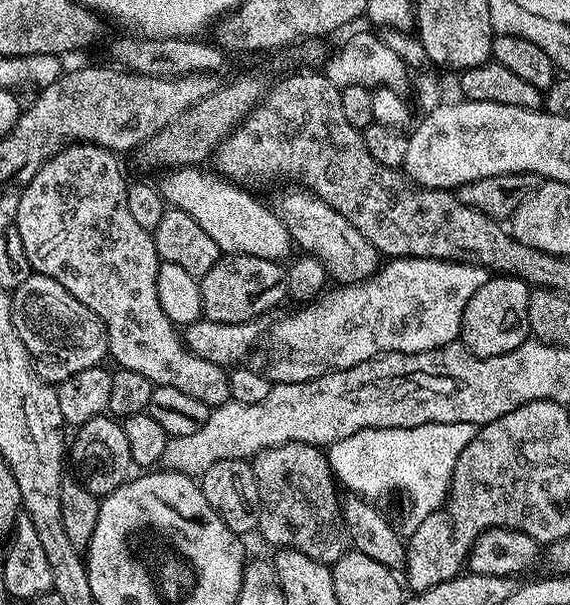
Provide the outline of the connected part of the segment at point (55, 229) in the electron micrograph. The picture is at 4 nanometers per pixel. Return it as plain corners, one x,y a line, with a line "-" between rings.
90,142
68,144
59,154
49,158
40,168
40,172
36,172
36,176
32,176
32,180
21,187
18,194
16,225
20,232
20,240
24,240
24,252
28,252
30,269
35,274
43,274
56,280
56,284
60,284
65,290
72,292
72,296
76,296
76,300
80,300
80,304
84,304
101,320
102,327
106,329
106,349
109,357
111,359
114,357
121,369
140,372
140,376
148,376
148,380
155,386
177,388
187,396
193,396
194,399
200,400
205,406
211,408
223,406
224,403
230,401
229,373
223,367
212,364
208,360
200,360
200,356
196,356
191,350
188,350
183,335
176,329
174,322
168,320
168,316
164,316
164,308
160,308
160,296
156,296
156,272
160,265
160,259
154,247
151,231
140,228
140,224
136,224
132,212
128,212
128,196
126,195
128,178
122,175
122,170
118,167
118,158
119,155
115,151
105,150
102,146
94,146

